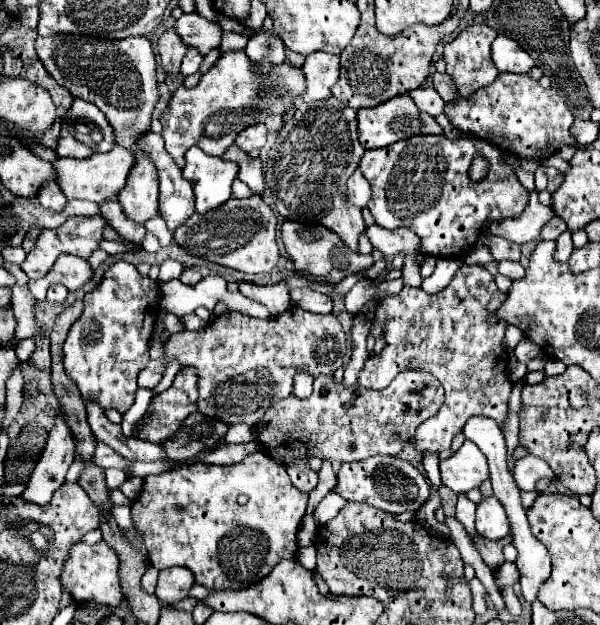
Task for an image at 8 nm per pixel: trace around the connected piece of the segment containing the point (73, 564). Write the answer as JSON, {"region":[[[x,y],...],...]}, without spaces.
{"region":[[[79,541],[77,545],[73,545],[71,555],[65,561],[65,569],[61,577],[63,589],[69,591],[77,601],[95,601],[117,607],[123,599],[117,567],[119,567],[119,557],[105,541],[99,541],[95,545],[87,545],[85,541]]]}

